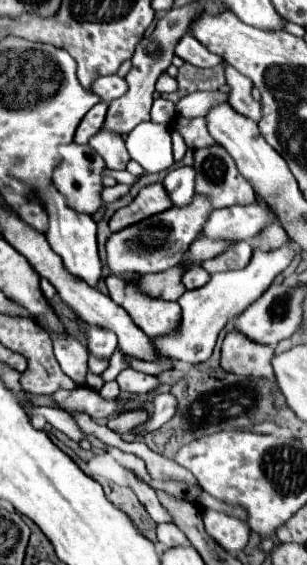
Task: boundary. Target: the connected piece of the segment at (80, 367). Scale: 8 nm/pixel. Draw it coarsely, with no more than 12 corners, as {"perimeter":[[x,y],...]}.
{"perimeter":[[48,331],[62,371],[84,385],[88,351],[68,333]]}

